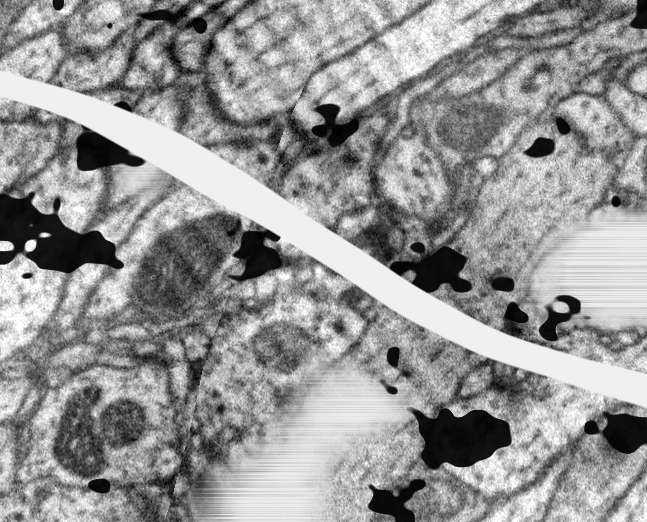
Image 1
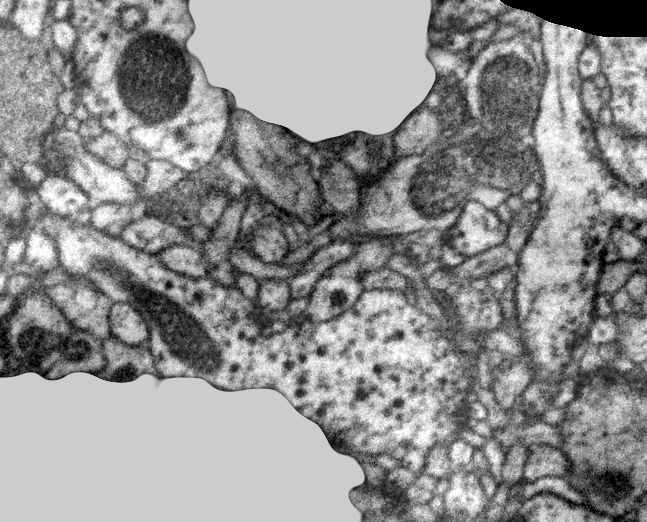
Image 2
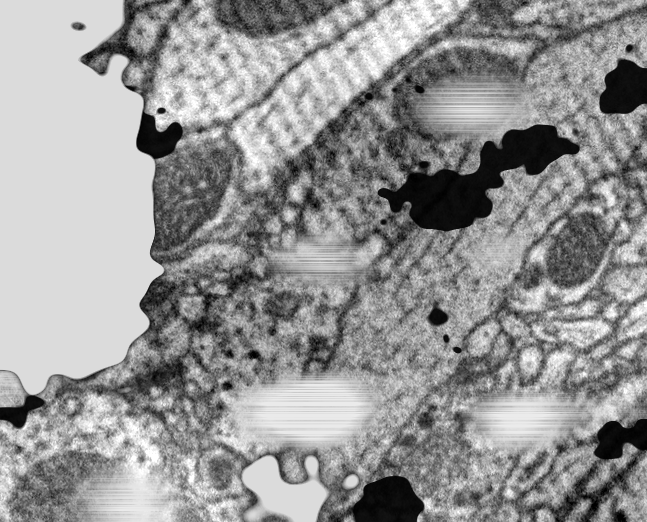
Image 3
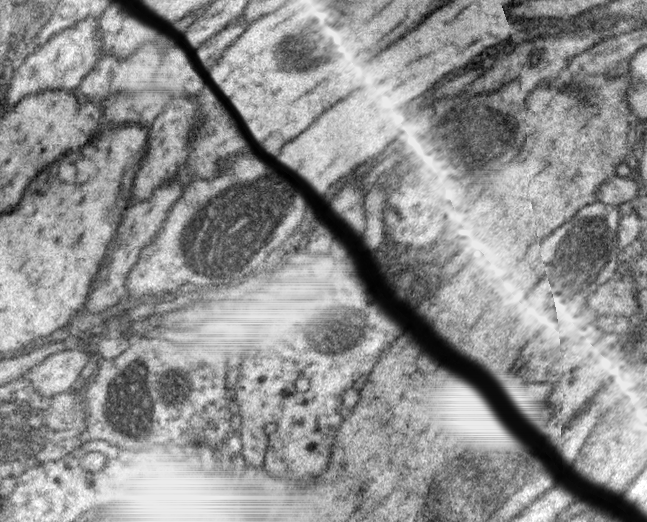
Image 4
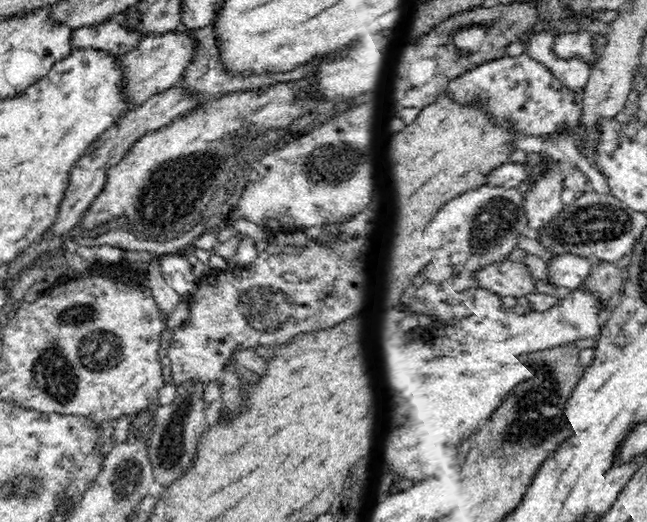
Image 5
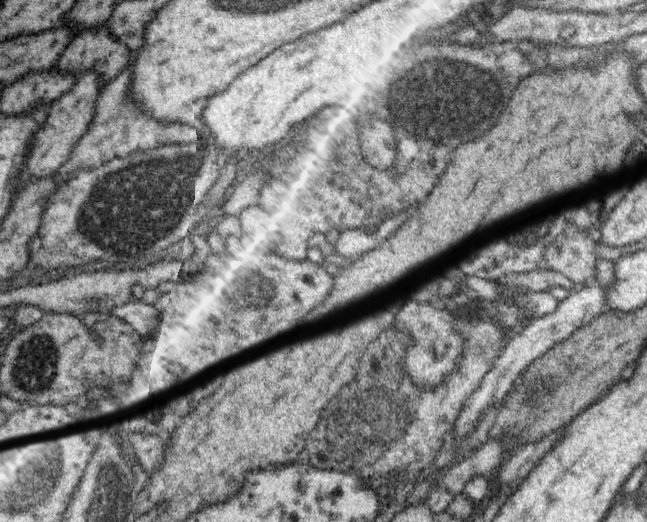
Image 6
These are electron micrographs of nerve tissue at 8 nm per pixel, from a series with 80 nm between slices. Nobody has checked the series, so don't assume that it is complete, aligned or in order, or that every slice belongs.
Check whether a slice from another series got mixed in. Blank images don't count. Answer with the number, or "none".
2

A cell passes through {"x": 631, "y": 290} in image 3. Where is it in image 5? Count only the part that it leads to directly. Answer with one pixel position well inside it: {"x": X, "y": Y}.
{"x": 510, "y": 279}

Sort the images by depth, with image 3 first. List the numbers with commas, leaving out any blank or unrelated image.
3, 6, 4, 1, 5

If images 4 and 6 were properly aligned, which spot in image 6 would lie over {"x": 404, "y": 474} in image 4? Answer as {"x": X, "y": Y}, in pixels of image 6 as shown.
{"x": 293, "y": 393}

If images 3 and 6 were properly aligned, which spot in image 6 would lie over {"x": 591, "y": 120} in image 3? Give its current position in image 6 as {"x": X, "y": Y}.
{"x": 579, "y": 143}

